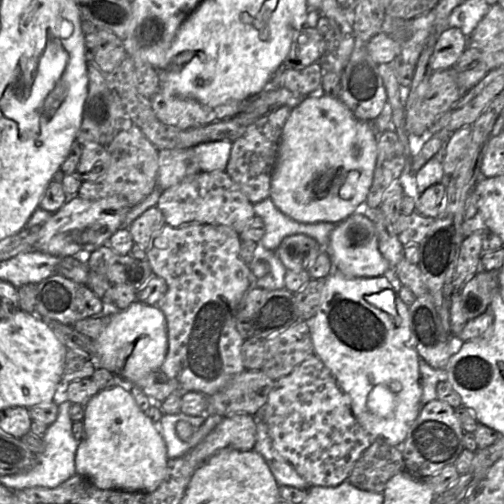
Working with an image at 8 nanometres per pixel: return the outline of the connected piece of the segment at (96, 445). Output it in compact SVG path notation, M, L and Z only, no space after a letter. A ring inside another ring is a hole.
M132 386L100 390L85 406L85 434L75 455L76 474L101 490L153 492L166 474L165 441L159 426L142 411L130 392Z

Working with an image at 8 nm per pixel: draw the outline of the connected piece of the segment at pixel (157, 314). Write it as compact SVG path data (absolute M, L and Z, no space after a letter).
M135 300L127 309L112 311L110 321L94 339L95 363L115 376L134 384L163 364L168 351L167 322L156 305Z

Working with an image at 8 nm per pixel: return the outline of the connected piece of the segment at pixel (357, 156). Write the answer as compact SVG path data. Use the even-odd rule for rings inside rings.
M325 94L307 95L303 101L292 108L284 124L277 161L272 173L269 198L275 206L285 215L301 223L330 222L338 224L356 212L361 203L365 203L372 184L373 173L377 161L377 132L372 122L358 119L353 112L339 98L333 98Z

